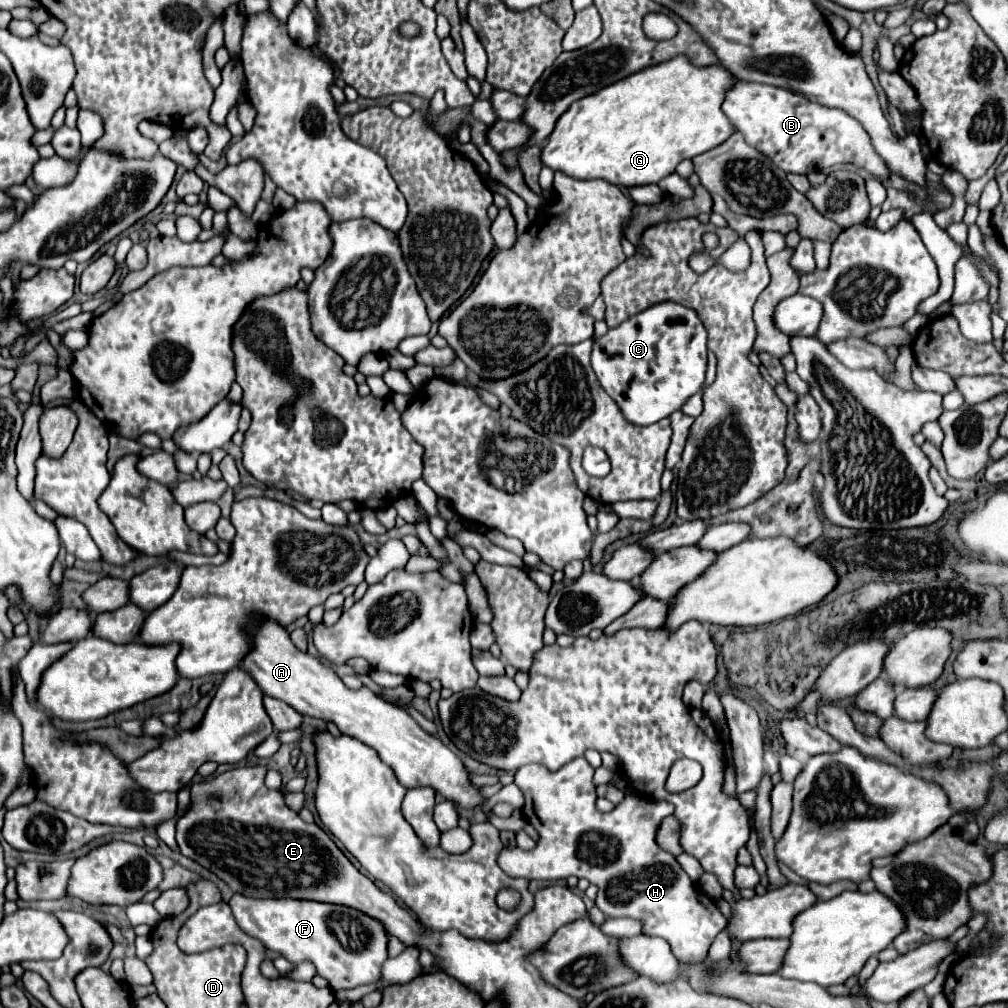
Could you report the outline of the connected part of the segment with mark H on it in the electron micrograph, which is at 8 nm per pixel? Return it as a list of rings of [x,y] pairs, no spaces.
[[[576,758],[556,772],[550,772],[540,764],[528,764],[518,768],[514,782],[520,786],[525,798],[522,815],[526,816],[529,823],[534,821],[533,826],[540,834],[540,840],[532,852],[524,852],[520,848],[514,850],[504,848],[498,856],[500,868],[512,878],[536,878],[536,880],[564,880],[568,876],[586,878],[600,888],[600,902],[596,902],[596,906],[604,910],[606,918],[632,918],[642,922],[642,934],[664,938],[670,944],[672,954],[680,962],[704,960],[708,956],[712,940],[720,930],[724,930],[726,918],[722,916],[720,908],[710,896],[702,900],[702,892],[696,888],[694,882],[690,882],[688,874],[678,864],[676,856],[656,846],[656,830],[666,816],[674,814],[674,806],[662,800],[626,796],[620,804],[616,804],[612,812],[598,812],[594,806],[596,790],[592,776],[594,768],[586,762],[586,758]]]

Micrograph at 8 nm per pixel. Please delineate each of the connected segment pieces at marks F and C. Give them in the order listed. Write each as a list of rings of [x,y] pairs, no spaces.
[[[234,894],[228,904],[244,934],[260,940],[266,948],[278,952],[294,966],[312,962],[316,974],[328,980],[332,992],[376,984],[382,978],[390,934],[386,934],[382,922],[376,922],[376,918],[356,908],[294,898],[256,900],[242,894]]]
[[[660,302],[638,316],[624,320],[620,326],[610,328],[604,336],[594,338],[592,346],[592,368],[598,376],[600,386],[606,390],[608,396],[620,406],[622,414],[628,422],[638,426],[654,424],[672,412],[680,410],[682,404],[700,392],[706,380],[706,328],[702,326],[698,314],[688,308],[680,306],[678,302]]]

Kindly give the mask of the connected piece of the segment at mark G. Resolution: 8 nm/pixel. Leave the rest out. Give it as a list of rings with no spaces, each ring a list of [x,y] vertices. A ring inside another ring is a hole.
[[[672,58],[660,66],[640,70],[606,86],[604,90],[598,90],[596,94],[590,94],[588,98],[572,102],[568,112],[558,118],[552,134],[548,136],[548,144],[542,148],[540,160],[554,172],[564,172],[570,178],[602,178],[620,188],[658,184],[662,178],[672,174],[682,160],[694,158],[722,144],[734,132],[732,124],[720,110],[724,92],[732,86],[732,82],[734,76],[726,68],[718,64],[696,68],[688,62],[688,58]]]

